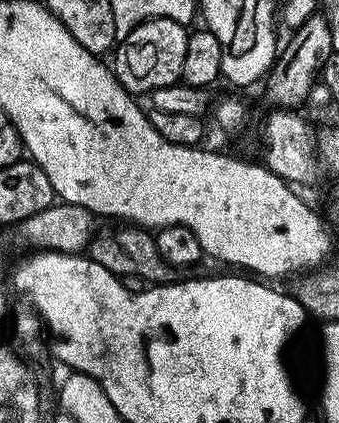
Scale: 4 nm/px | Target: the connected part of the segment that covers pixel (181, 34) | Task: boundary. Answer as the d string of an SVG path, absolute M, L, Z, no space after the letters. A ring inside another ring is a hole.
M150 18L129 32L114 47L113 74L132 96L150 95L152 90L174 86L183 77L188 27L168 18Z

